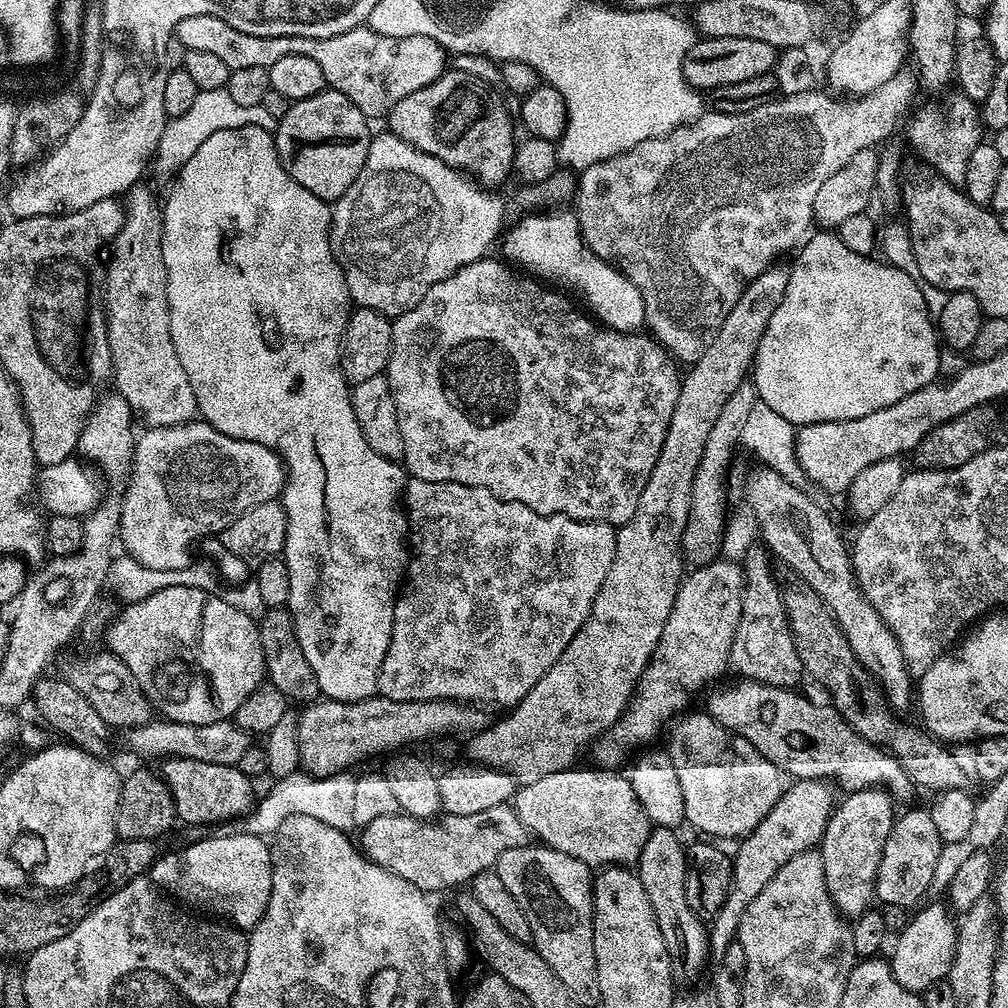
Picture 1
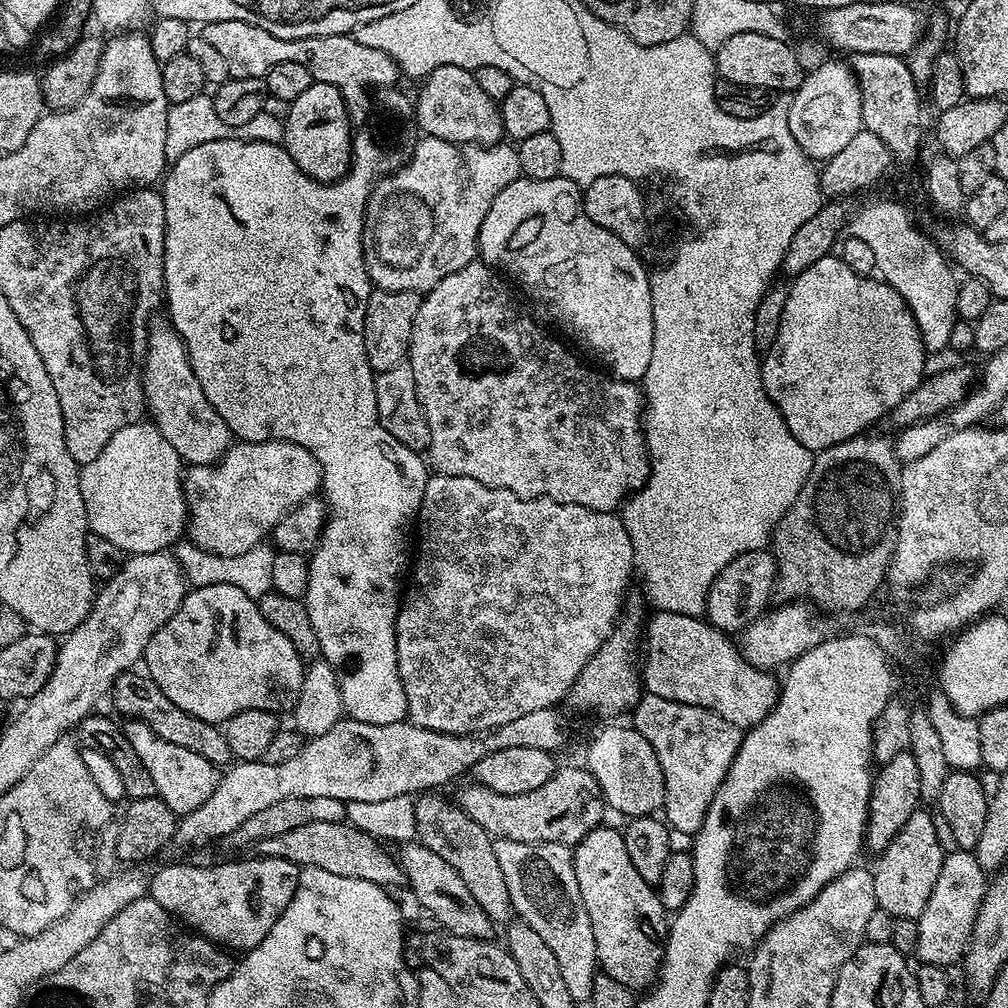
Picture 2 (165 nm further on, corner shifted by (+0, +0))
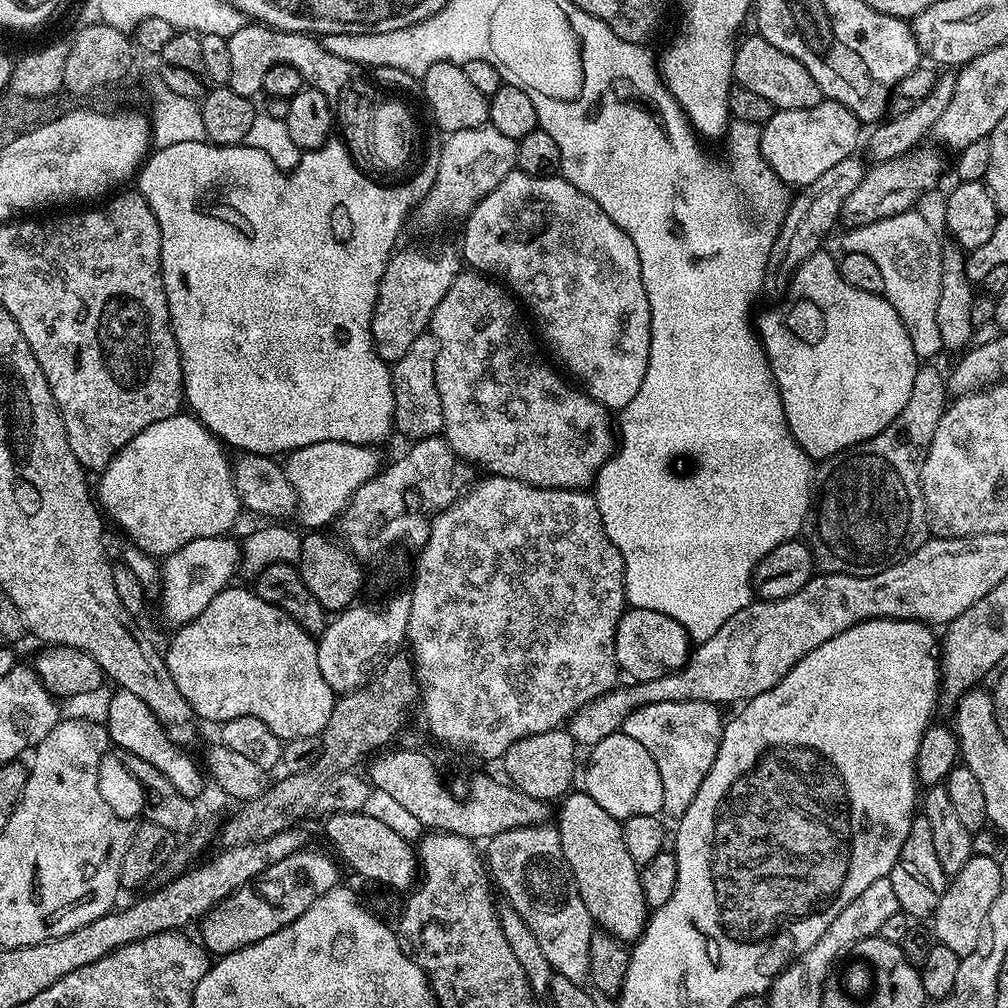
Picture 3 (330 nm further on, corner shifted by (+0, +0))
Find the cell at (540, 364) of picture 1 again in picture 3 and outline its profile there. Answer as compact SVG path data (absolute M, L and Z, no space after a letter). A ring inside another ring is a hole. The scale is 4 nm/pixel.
M462 270L458 273L454 278L454 282L450 282L450 290L446 290L445 296L438 302L438 306L432 315L430 335L434 337L438 346L436 385L438 386L438 394L442 398L442 418L444 419L442 435L448 441L456 456L477 469L485 468L483 470L485 473L501 476L502 478L514 478L518 482L526 482L530 486L538 486L539 488L587 489L600 473L600 467L612 457L618 444L617 437L614 435L613 421L612 424L608 421L609 409L603 408L599 402L589 398L588 393L579 387L576 387L577 389L571 388L567 384L569 381L551 363L548 365L540 357L540 352L536 349L537 341L534 339L533 329L527 319L524 321L520 317L520 312L516 309L515 303L517 304L517 301L495 279L475 270Z

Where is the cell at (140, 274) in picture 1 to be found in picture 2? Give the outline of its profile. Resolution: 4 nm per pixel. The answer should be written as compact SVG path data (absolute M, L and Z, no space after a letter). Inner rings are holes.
M156 322L151 325L148 334L148 352L144 356L142 375L147 415L150 417L151 423L155 424L157 430L162 434L162 438L166 438L166 442L170 442L170 446L174 446L174 450L178 450L180 459L185 465L214 464L232 447L234 443L232 431L226 426L226 422L222 422L222 414L218 414L218 410L214 410L214 406L210 406L202 386L190 366L184 339L176 333L171 323L159 324Z

